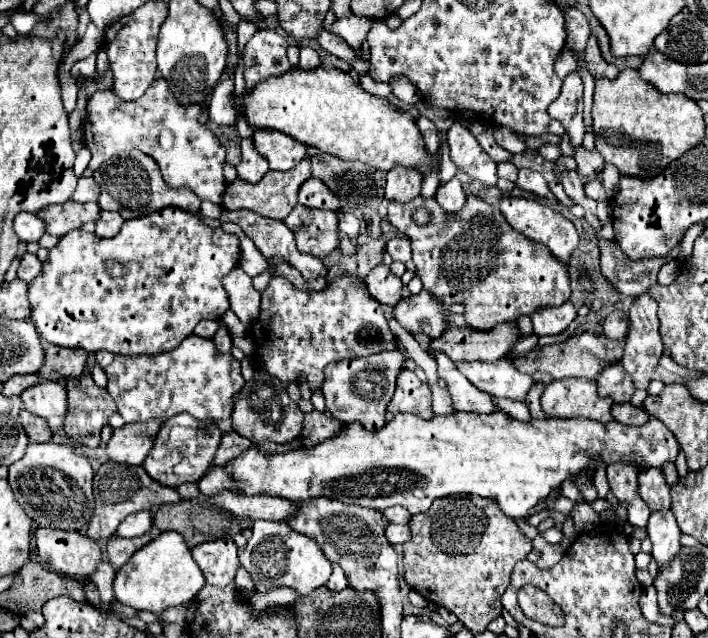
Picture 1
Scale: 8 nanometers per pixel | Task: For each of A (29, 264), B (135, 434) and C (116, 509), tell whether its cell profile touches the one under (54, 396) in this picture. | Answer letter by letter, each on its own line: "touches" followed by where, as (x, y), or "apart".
A: apart
B: apart
C: apart

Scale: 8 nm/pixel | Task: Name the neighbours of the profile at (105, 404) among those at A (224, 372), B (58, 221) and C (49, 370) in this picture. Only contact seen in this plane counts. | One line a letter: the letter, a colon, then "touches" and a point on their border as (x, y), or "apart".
A: touches (112, 398)
B: apart
C: touches (76, 378)

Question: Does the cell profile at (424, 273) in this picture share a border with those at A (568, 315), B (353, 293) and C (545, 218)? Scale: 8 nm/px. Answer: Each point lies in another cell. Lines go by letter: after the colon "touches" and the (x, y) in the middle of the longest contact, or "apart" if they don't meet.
A: touches (550, 307)
B: apart
C: touches (530, 238)

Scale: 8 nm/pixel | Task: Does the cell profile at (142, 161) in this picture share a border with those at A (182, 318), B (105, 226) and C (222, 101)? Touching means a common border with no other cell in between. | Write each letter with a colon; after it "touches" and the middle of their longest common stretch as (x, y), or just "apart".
A: touches (163, 209)
B: touches (114, 210)
C: apart

